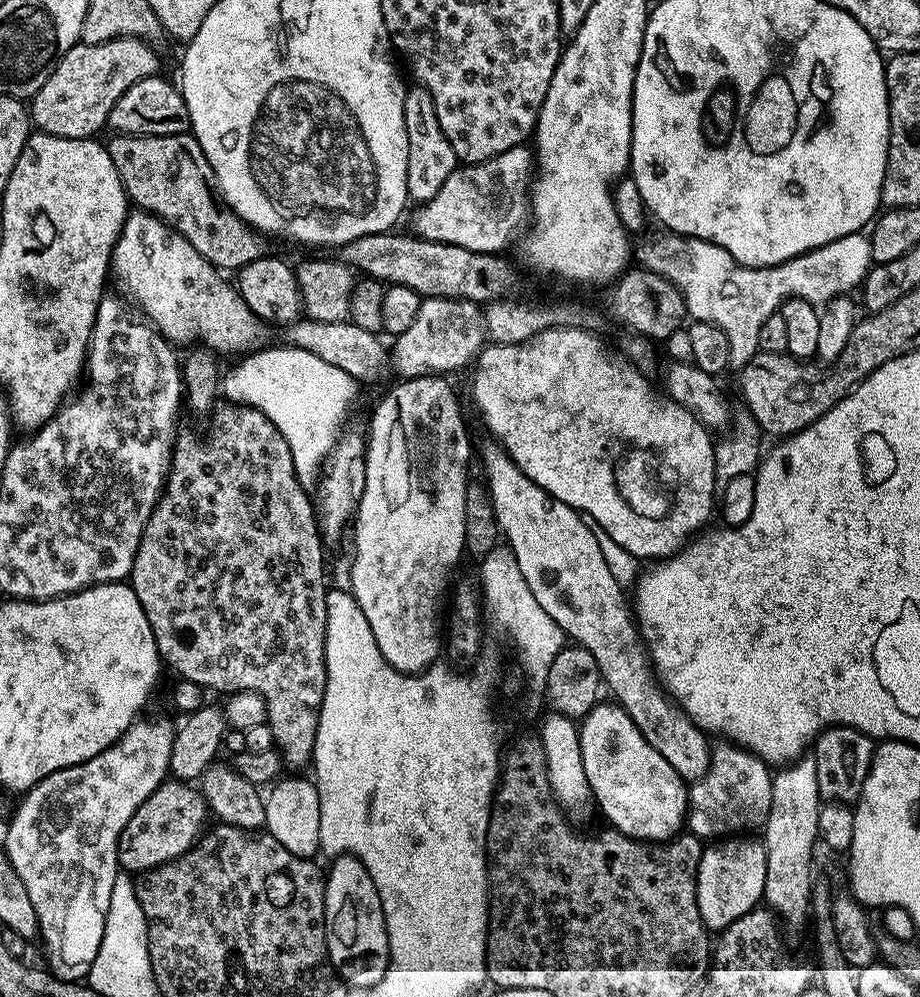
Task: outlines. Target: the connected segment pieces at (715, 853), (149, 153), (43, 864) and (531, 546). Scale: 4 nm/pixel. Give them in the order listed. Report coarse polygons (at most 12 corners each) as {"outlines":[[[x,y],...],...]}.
{"outlines":[[[727,837],[700,855],[699,916],[721,932],[763,899],[766,852]],[[116,134],[129,201],[215,268],[266,255],[195,136]],[[174,724],[23,793],[2,852],[47,967],[83,981],[117,844],[169,779]],[[478,448],[530,594],[685,782],[713,747],[664,691],[592,524]]]}

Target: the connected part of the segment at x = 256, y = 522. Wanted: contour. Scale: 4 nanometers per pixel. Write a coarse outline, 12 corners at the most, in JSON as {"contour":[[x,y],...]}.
{"contour":[[257,408],[181,431],[130,586],[308,768],[324,547]]}

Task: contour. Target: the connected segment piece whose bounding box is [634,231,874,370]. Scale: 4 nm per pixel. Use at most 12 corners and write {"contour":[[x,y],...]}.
{"contour":[[670,231],[635,263],[672,283],[692,320],[756,356],[785,300],[826,306],[874,263],[863,231],[769,268]]}

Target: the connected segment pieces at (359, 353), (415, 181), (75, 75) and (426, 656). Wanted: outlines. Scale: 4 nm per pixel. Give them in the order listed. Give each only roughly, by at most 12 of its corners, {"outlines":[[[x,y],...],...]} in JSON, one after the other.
{"outlines":[[[301,318],[285,345],[318,354],[353,380],[376,380],[389,363],[381,337],[351,319]],[[425,88],[404,94],[406,186],[434,198],[458,161]],[[123,36],[75,44],[30,100],[30,120],[87,140],[160,60]],[[440,374],[373,410],[350,591],[382,658],[442,652],[474,446]]]}

